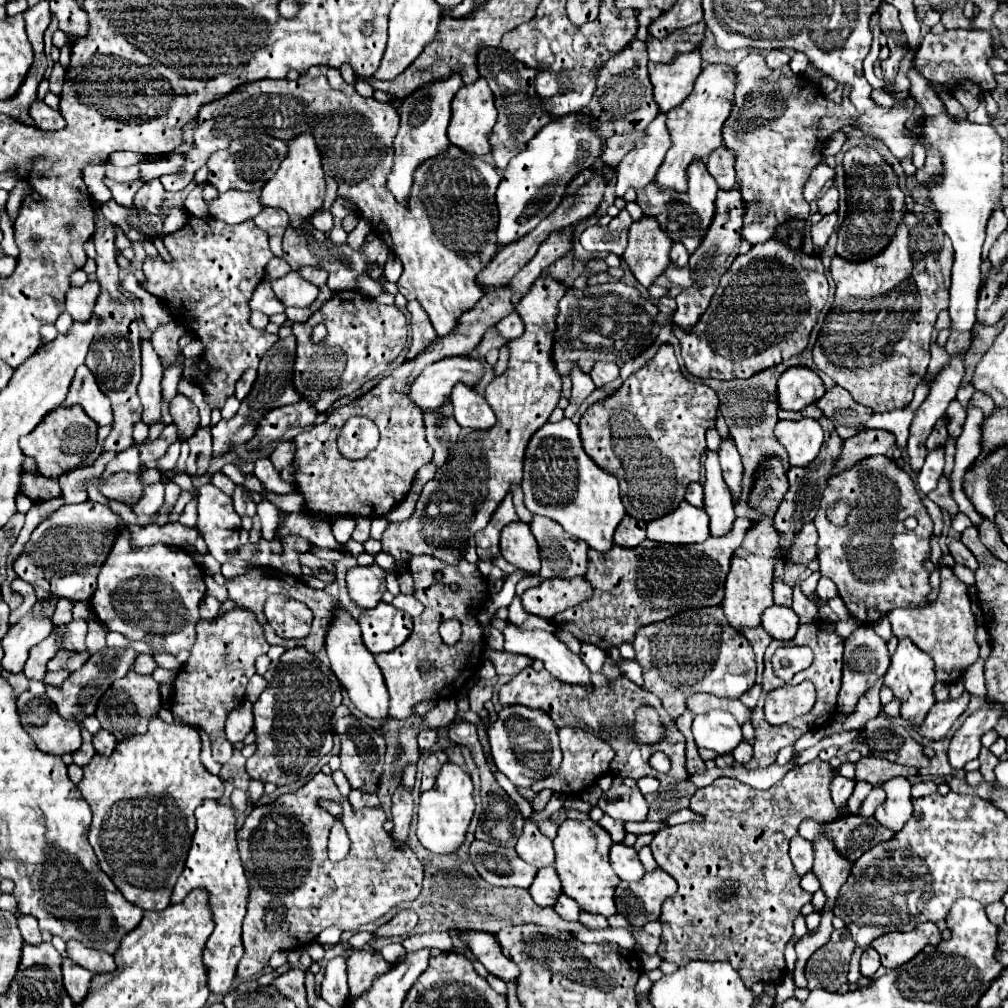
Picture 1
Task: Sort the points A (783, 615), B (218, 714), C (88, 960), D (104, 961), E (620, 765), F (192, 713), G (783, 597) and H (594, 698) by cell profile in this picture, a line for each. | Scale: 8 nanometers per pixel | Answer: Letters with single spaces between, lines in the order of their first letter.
A
B F
C D
E H
G

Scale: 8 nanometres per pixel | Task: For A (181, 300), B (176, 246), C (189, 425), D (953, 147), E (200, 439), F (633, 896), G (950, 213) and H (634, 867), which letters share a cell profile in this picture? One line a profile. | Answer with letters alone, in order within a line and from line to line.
A B
C
D G
E
F
H

